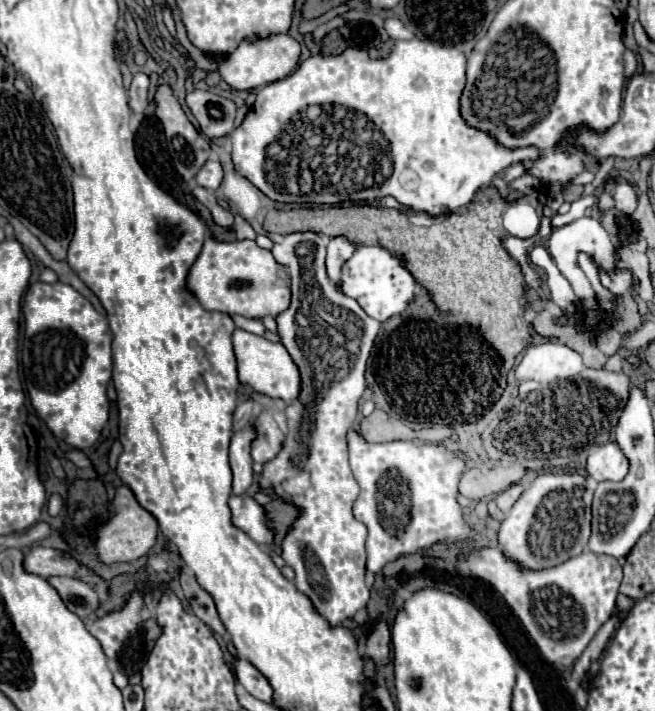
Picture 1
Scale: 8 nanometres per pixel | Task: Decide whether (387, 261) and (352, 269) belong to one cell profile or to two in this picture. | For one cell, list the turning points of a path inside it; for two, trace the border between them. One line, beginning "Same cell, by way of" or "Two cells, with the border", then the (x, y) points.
Same cell, by way of (367, 256)

